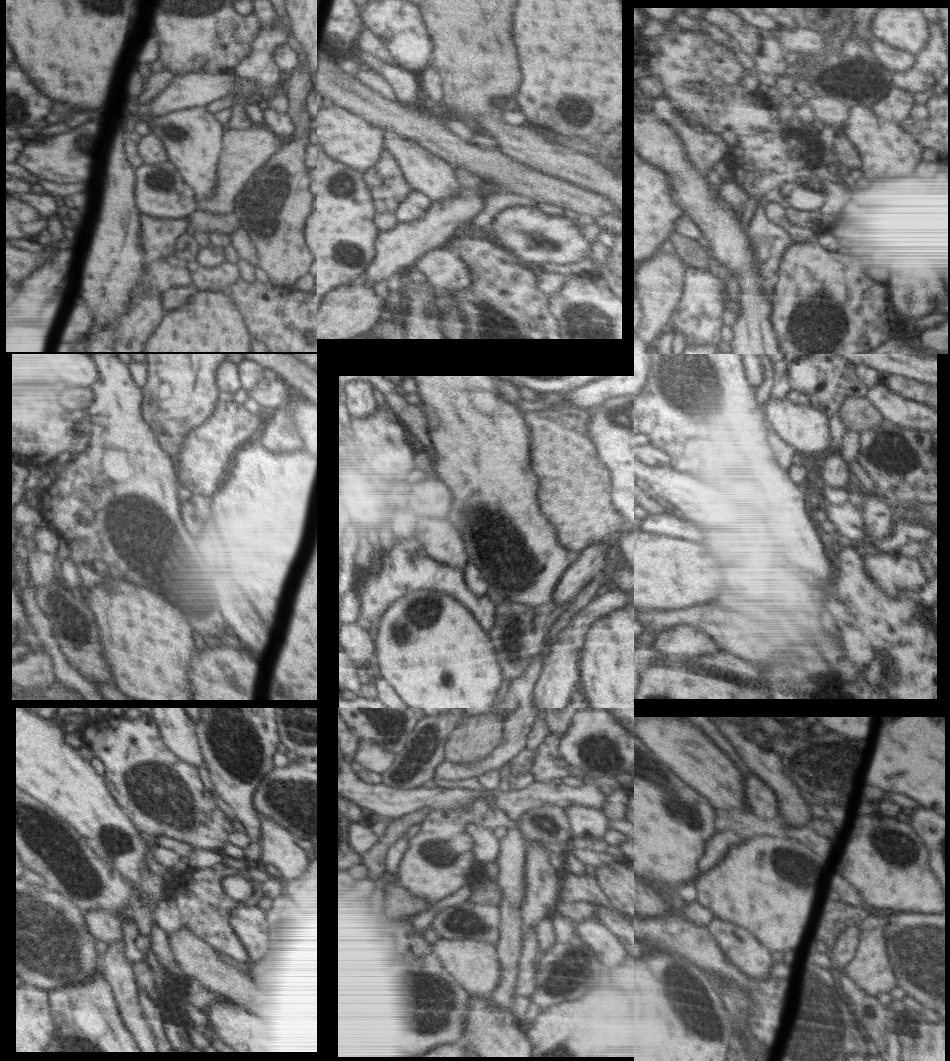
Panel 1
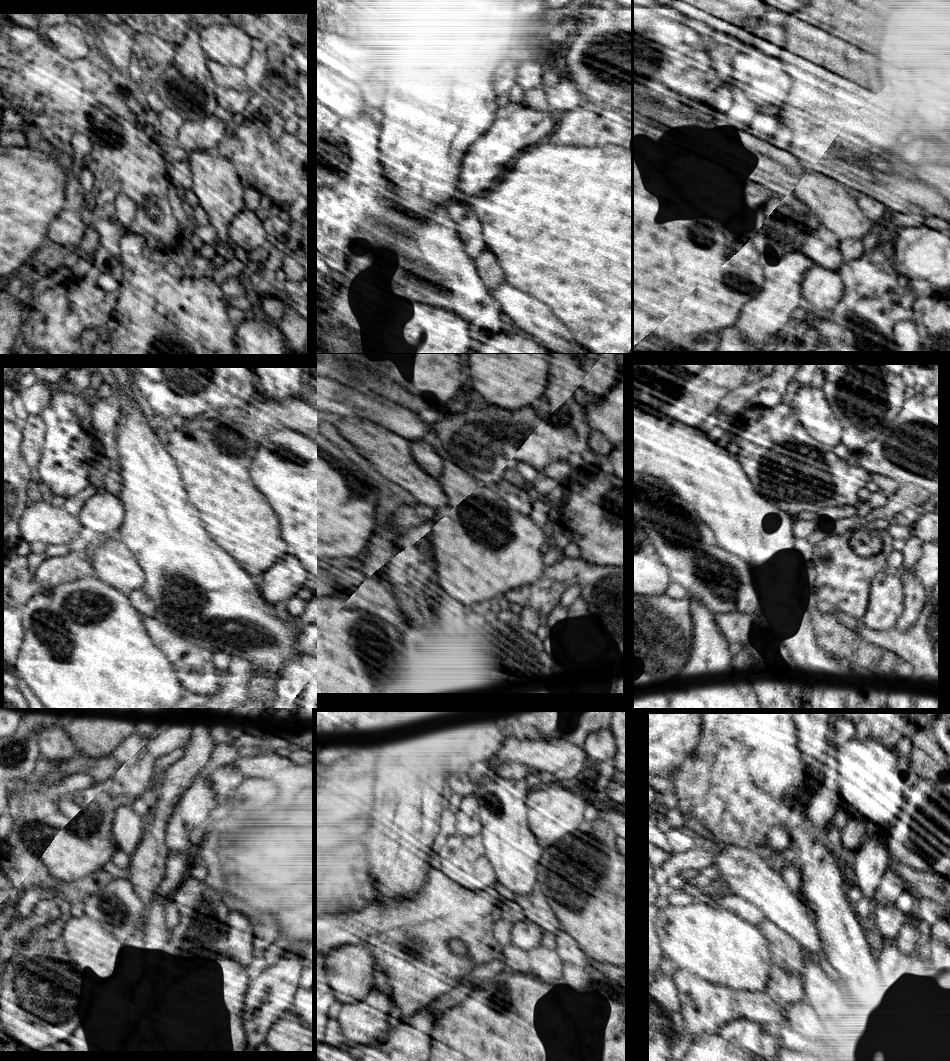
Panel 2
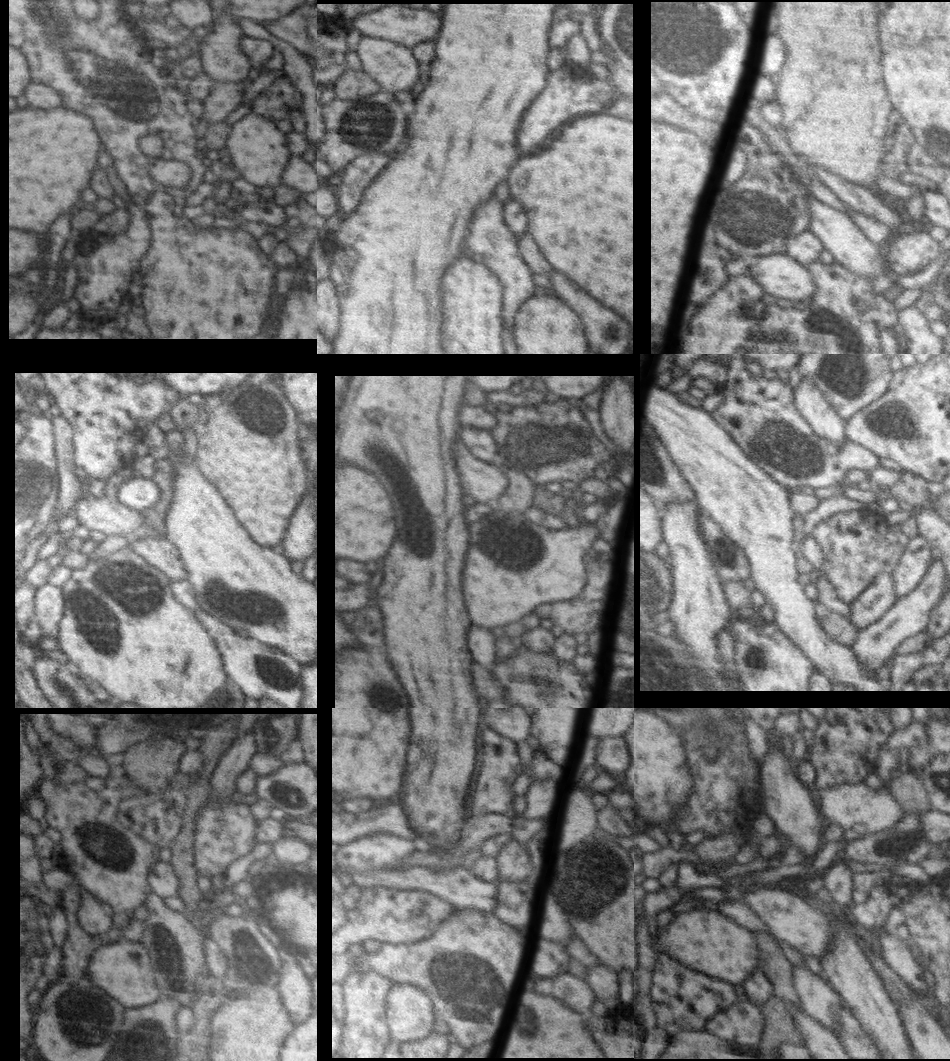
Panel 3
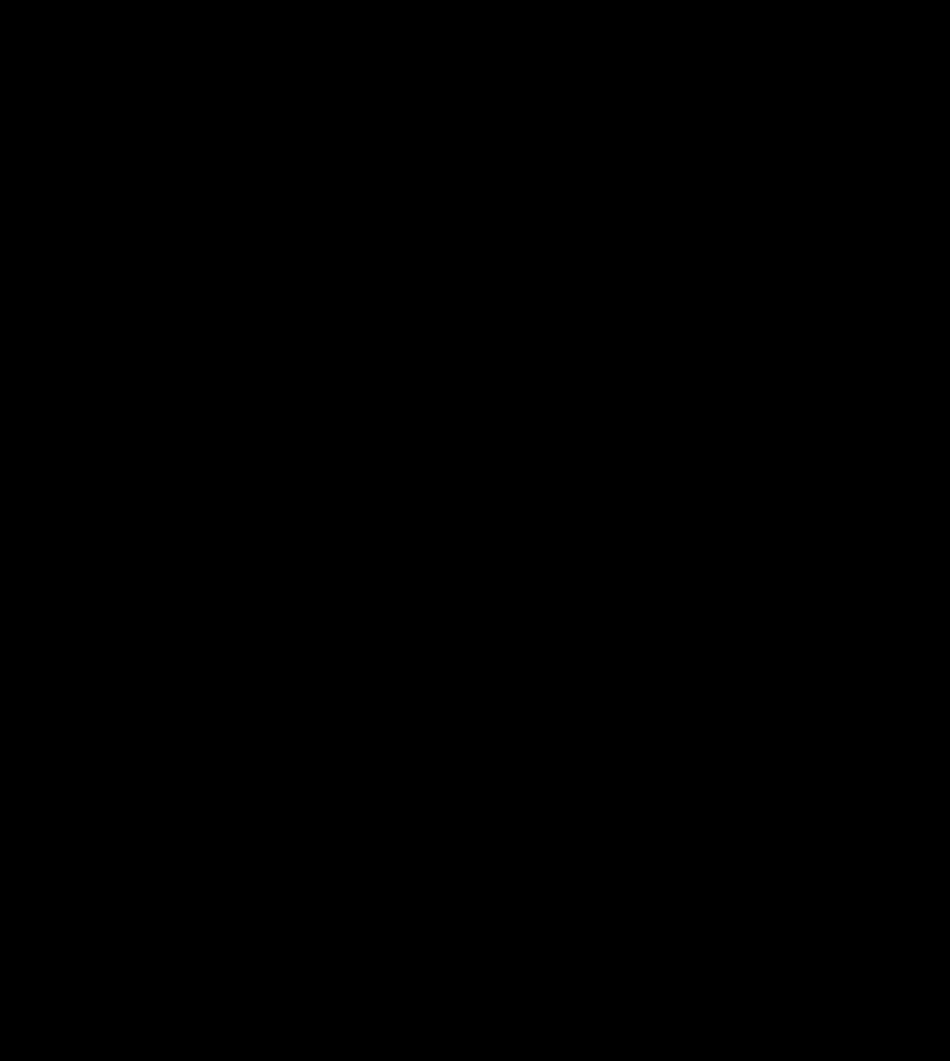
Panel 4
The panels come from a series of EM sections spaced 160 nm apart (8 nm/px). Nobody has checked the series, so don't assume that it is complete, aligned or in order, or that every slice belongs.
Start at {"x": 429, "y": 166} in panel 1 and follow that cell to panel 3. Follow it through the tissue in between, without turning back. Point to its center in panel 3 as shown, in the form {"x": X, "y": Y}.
{"x": 842, "y": 237}

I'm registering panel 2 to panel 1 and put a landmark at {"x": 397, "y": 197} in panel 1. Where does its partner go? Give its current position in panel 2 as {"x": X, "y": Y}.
{"x": 787, "y": 219}

